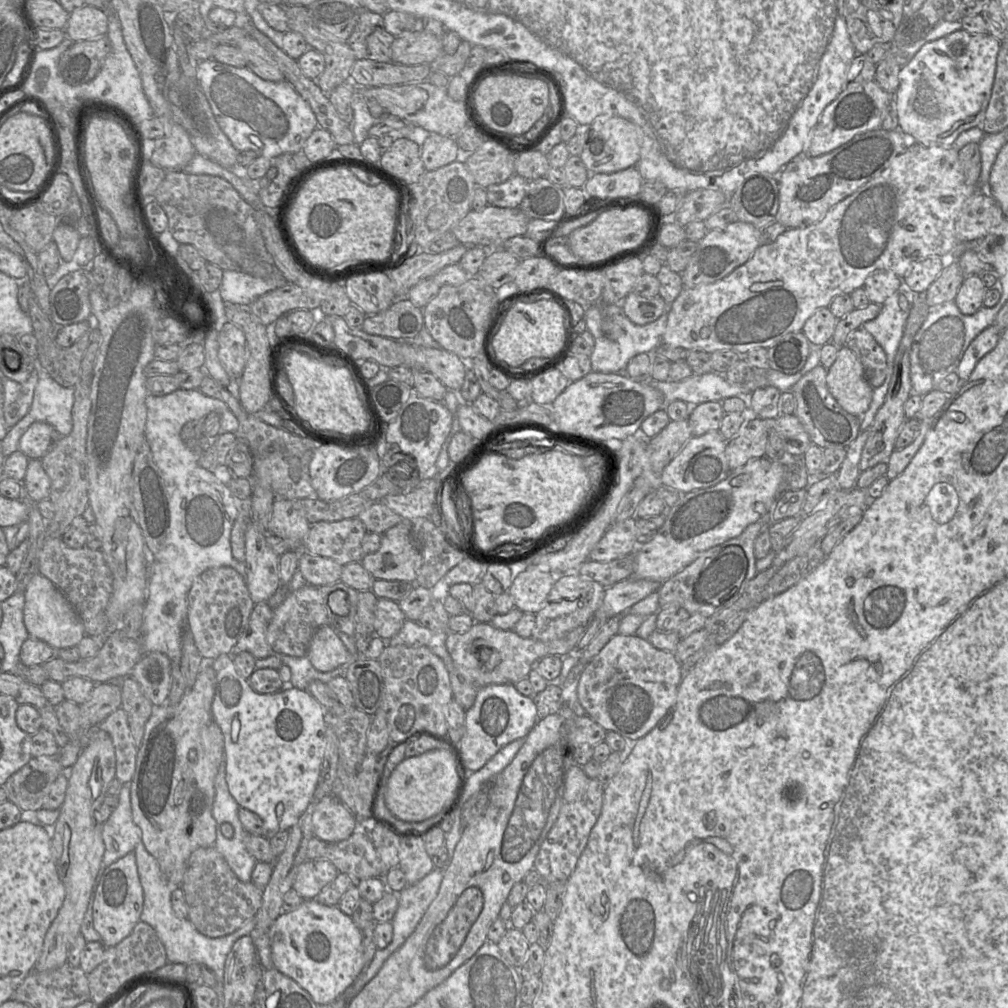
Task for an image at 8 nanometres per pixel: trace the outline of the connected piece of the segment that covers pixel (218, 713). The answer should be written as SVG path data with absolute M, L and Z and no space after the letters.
M222 654L213 661L206 662L211 662L211 666L216 673L216 689L211 704L211 711L214 721L220 728L224 737L224 761L226 765L225 778L228 790L239 807L256 813L262 819L265 828L267 829L266 838L272 837L279 831L289 830L299 821L299 818L312 801L318 783L320 766L325 752L325 732L327 726L324 720L325 708L307 690L301 690L295 687L283 688L280 691L269 694L261 694L254 691L249 685L247 679L237 673L233 663L233 657L229 654Z

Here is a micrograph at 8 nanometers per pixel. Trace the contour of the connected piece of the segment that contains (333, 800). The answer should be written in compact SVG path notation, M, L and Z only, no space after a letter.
M333 795L316 801L312 824L314 836L333 843L347 839L356 829L354 815Z

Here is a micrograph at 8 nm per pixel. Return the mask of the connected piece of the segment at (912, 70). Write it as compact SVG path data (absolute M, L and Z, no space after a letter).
M964 29L926 43L899 73L899 86L894 95L899 129L924 146L953 148L960 133L982 127L992 94L1000 47L1001 41L989 33L974 34Z

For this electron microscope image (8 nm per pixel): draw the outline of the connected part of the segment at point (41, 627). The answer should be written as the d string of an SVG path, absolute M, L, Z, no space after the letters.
M36 573L25 591L24 624L29 636L45 641L54 649L75 647L86 635L85 627L65 595L45 576Z

